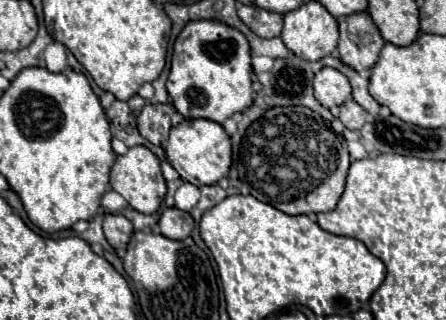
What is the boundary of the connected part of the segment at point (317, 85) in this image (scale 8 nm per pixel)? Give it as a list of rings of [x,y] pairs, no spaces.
[[[322,68],[314,76],[314,96],[328,110],[344,104],[344,100],[348,100],[350,94],[352,94],[350,82],[338,70],[334,70],[334,68]]]

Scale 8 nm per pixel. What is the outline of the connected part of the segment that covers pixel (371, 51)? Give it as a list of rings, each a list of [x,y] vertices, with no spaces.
[[[360,12],[338,18],[338,22],[340,37],[337,49],[340,60],[358,72],[370,70],[376,64],[378,54],[384,46],[384,40],[372,18],[368,16],[368,12]]]

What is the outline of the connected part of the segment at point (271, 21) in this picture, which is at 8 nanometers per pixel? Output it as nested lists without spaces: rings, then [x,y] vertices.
[[[238,6],[238,16],[260,38],[274,38],[282,32],[282,16],[276,12],[266,12],[256,6]]]

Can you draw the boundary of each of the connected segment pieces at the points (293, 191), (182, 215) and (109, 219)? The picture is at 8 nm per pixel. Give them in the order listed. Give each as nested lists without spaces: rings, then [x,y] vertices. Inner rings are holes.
[[[288,106],[288,108],[270,108],[264,116],[252,122],[242,138],[238,152],[238,174],[244,184],[248,184],[250,194],[284,214],[320,214],[336,208],[348,174],[348,150],[340,134],[330,130],[330,126],[306,106]]]
[[[166,208],[158,220],[160,232],[172,240],[184,240],[190,236],[194,228],[194,220],[188,212],[182,212],[178,208]]]
[[[122,214],[104,216],[104,236],[114,250],[124,250],[132,236],[132,222]]]

